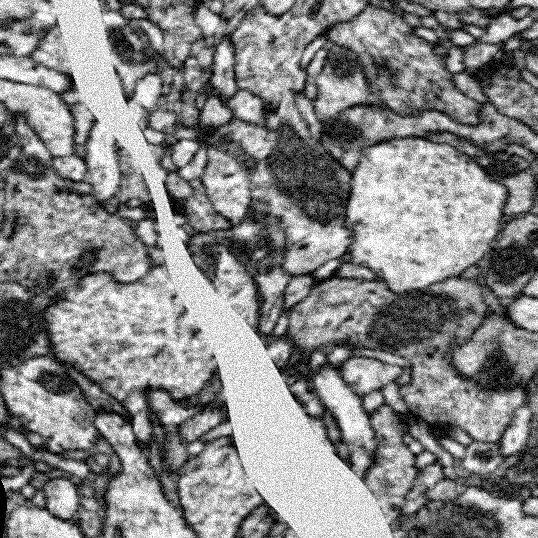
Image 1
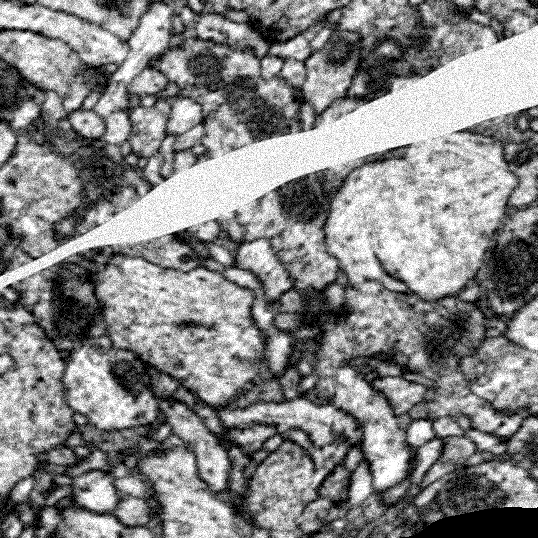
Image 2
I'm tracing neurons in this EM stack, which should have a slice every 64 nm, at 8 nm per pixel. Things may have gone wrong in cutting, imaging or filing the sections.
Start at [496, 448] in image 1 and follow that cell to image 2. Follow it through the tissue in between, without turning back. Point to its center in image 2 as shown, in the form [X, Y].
[488, 442]

